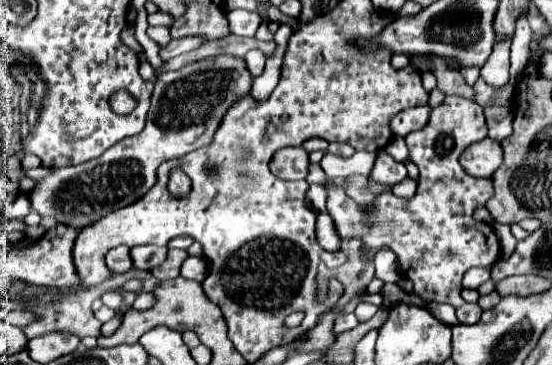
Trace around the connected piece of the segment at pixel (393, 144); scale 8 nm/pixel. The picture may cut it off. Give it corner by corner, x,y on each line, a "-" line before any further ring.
392,137
392,141
386,145
386,151
400,163
408,163
410,155
408,155
408,147
404,143
402,137

